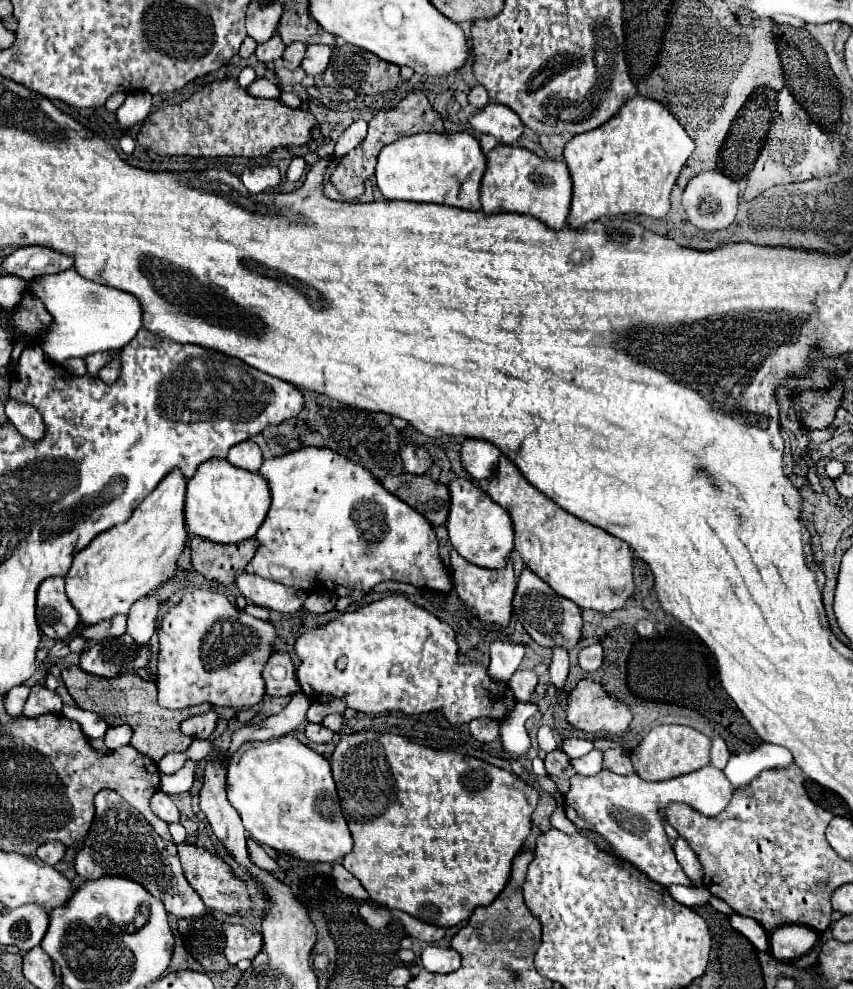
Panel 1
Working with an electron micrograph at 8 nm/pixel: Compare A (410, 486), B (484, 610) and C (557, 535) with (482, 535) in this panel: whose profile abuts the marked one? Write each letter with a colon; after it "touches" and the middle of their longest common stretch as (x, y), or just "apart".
A: touches (449, 503)
B: touches (477, 564)
C: touches (507, 513)

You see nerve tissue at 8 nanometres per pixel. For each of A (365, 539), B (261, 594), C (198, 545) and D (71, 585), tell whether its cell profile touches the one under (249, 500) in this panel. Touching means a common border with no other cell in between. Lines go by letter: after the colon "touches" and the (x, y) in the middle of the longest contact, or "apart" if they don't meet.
A: touches (270, 500)
B: apart
C: touches (219, 542)
D: touches (183, 511)

